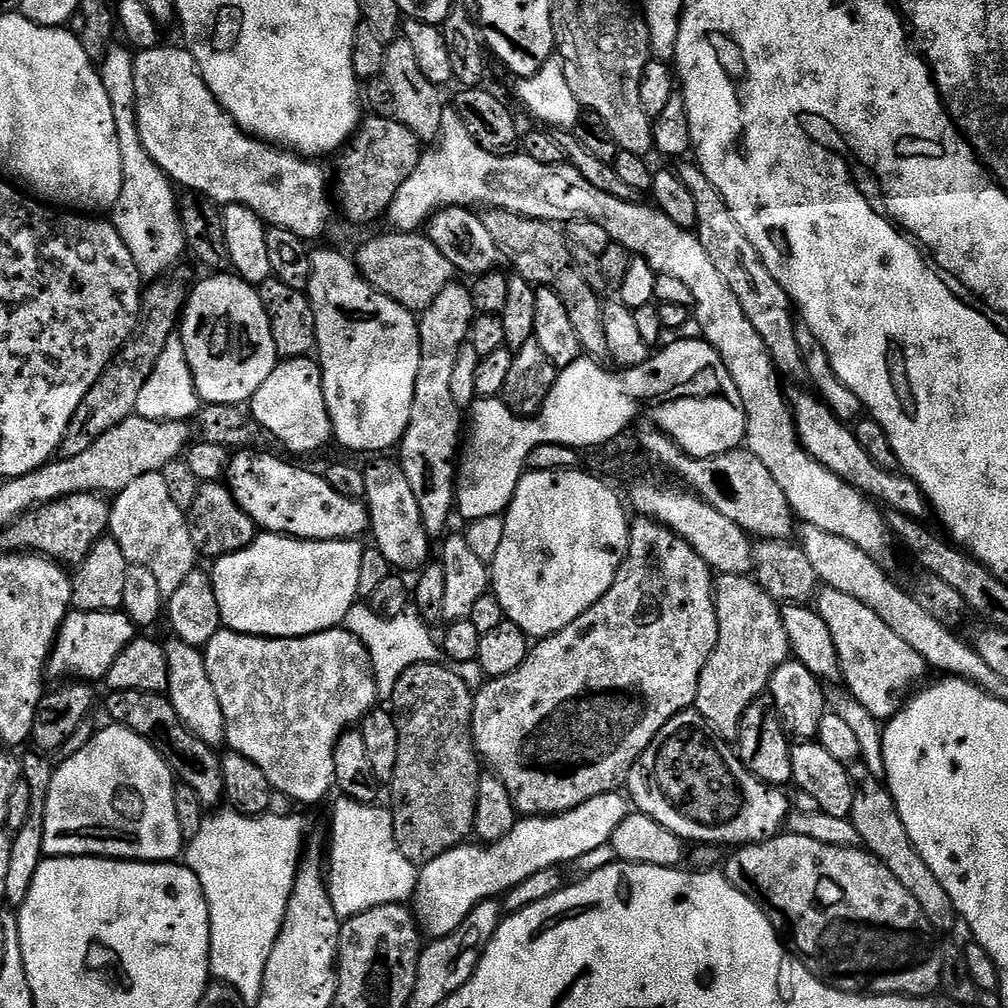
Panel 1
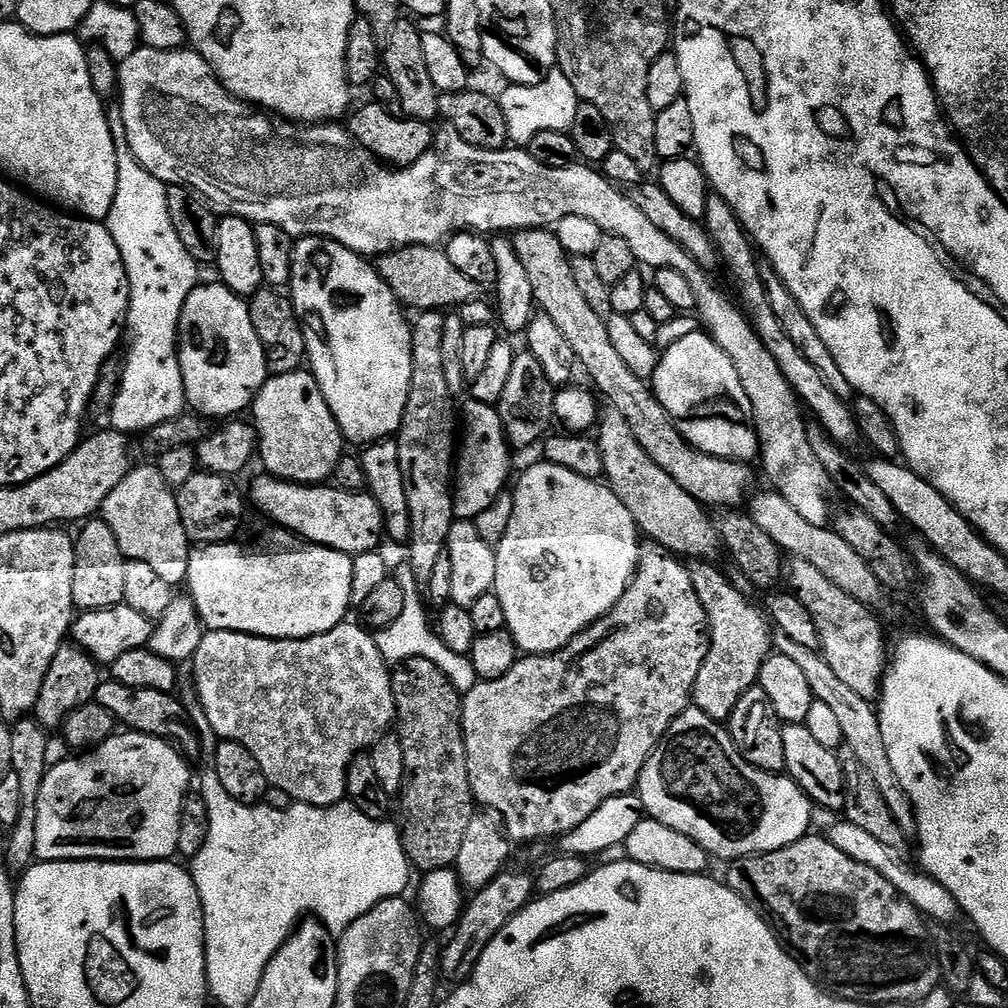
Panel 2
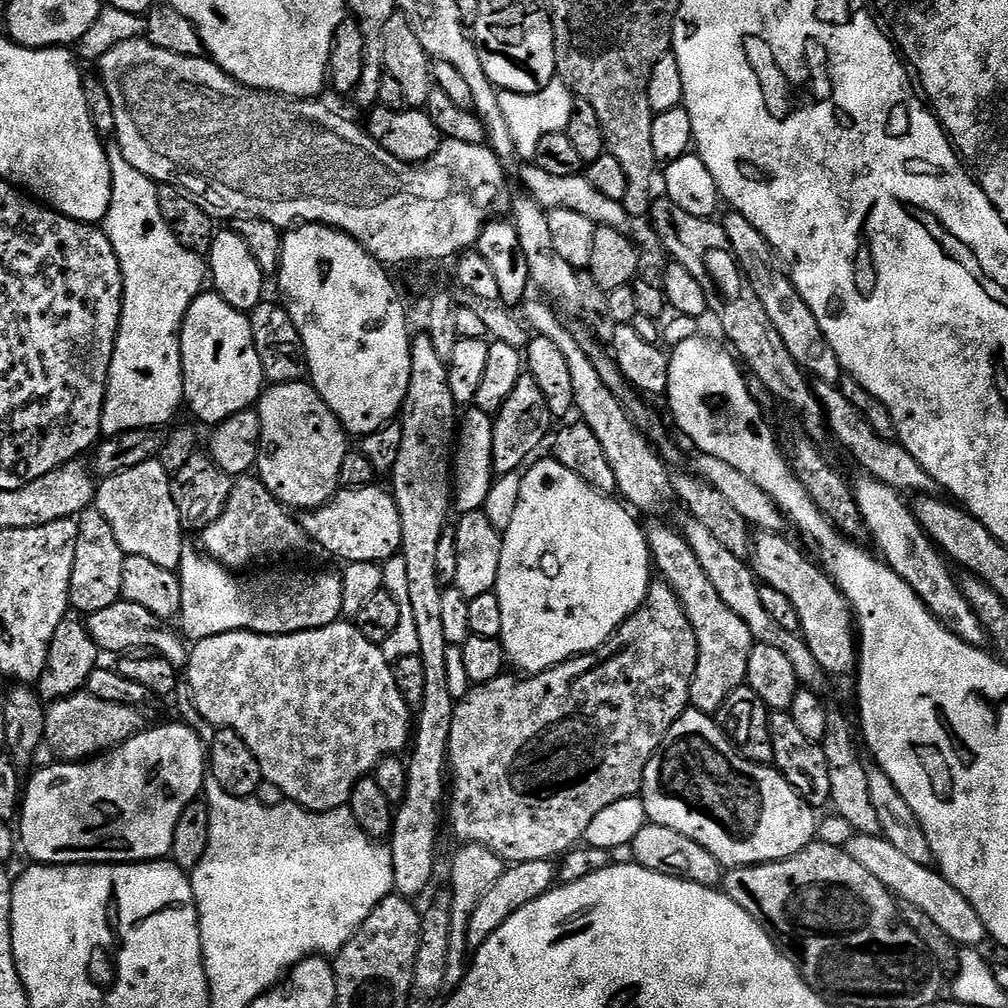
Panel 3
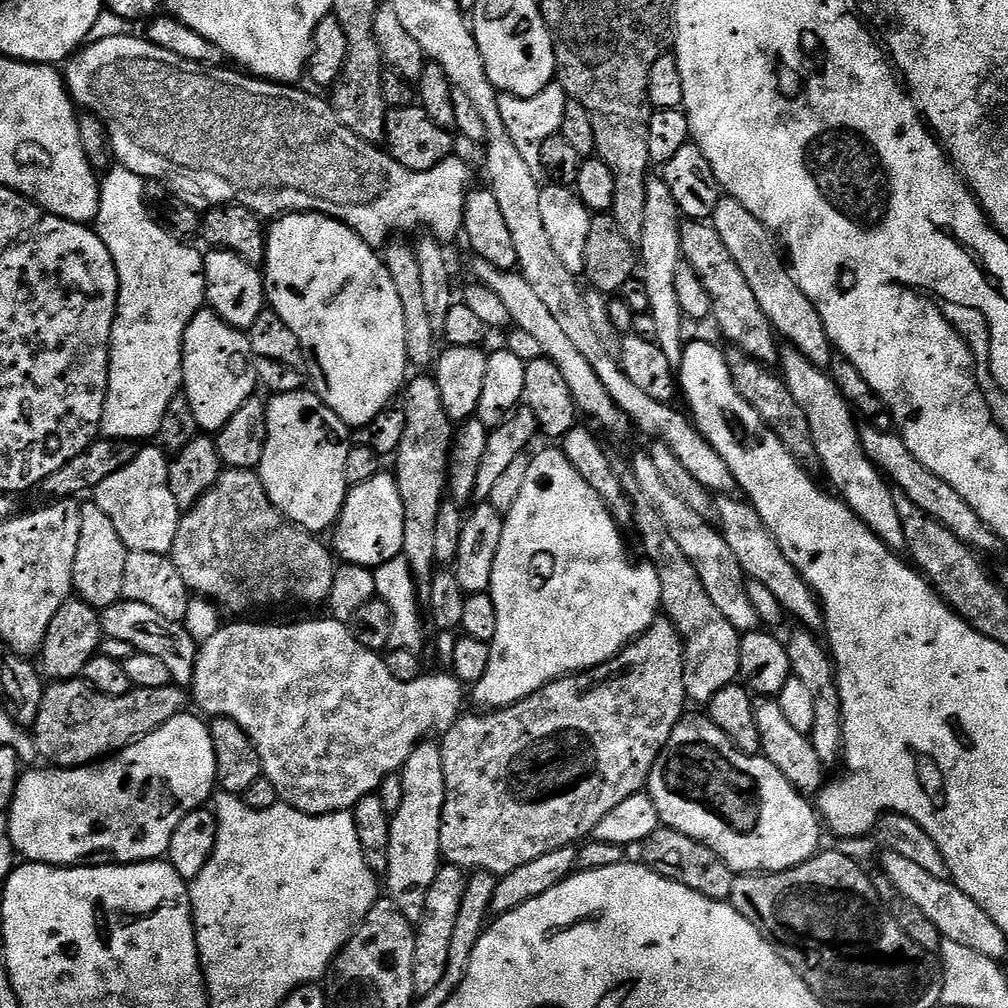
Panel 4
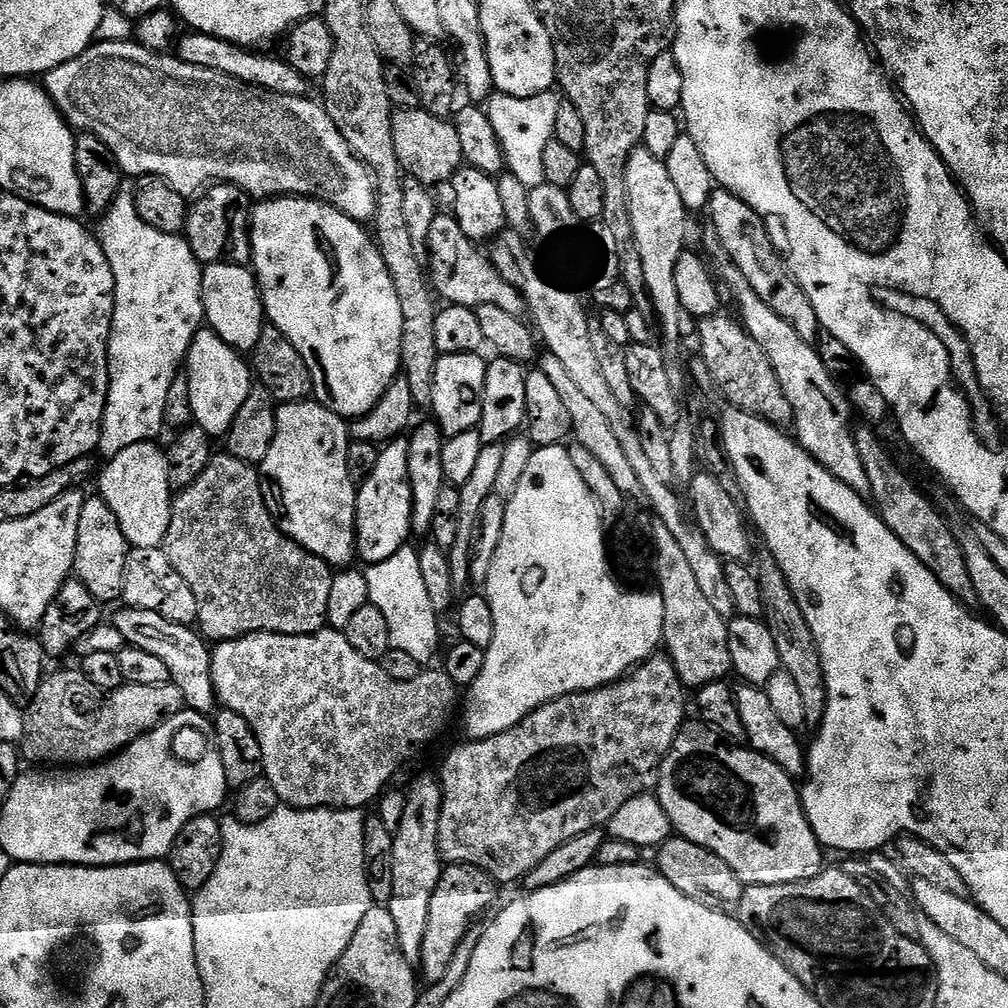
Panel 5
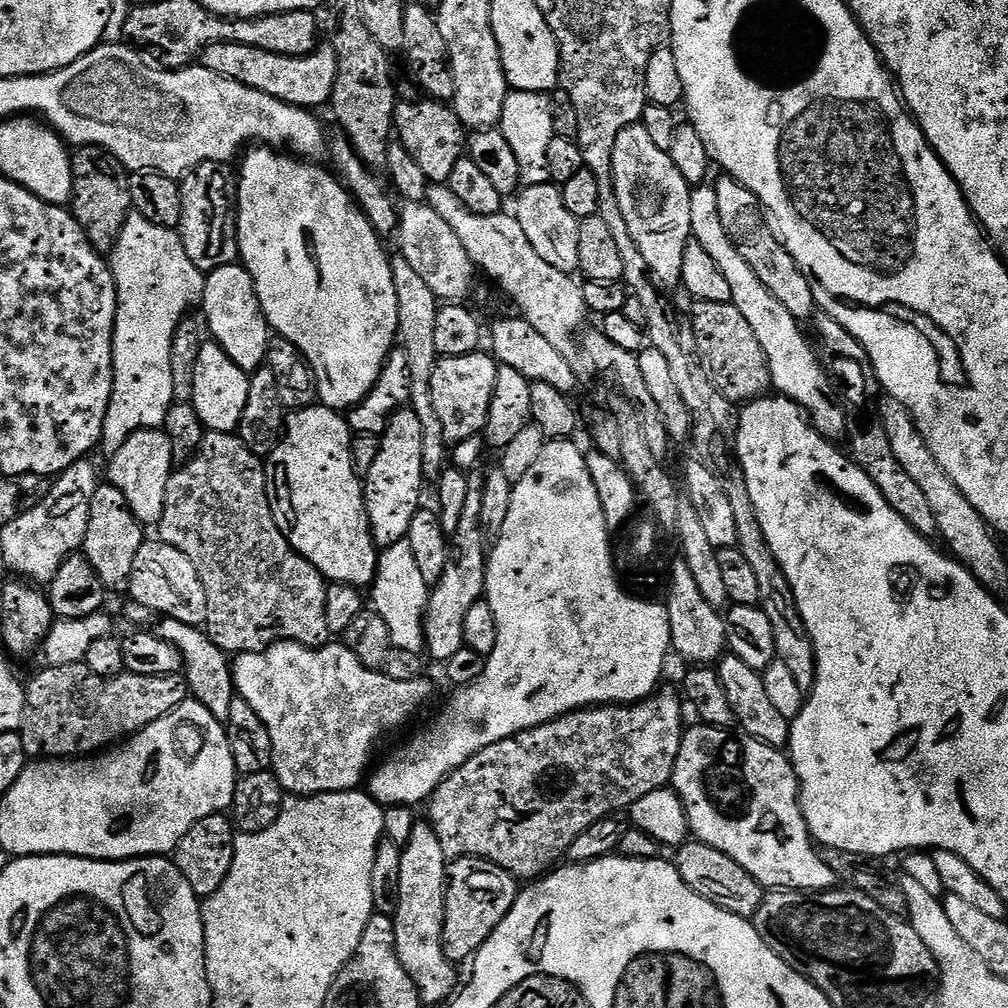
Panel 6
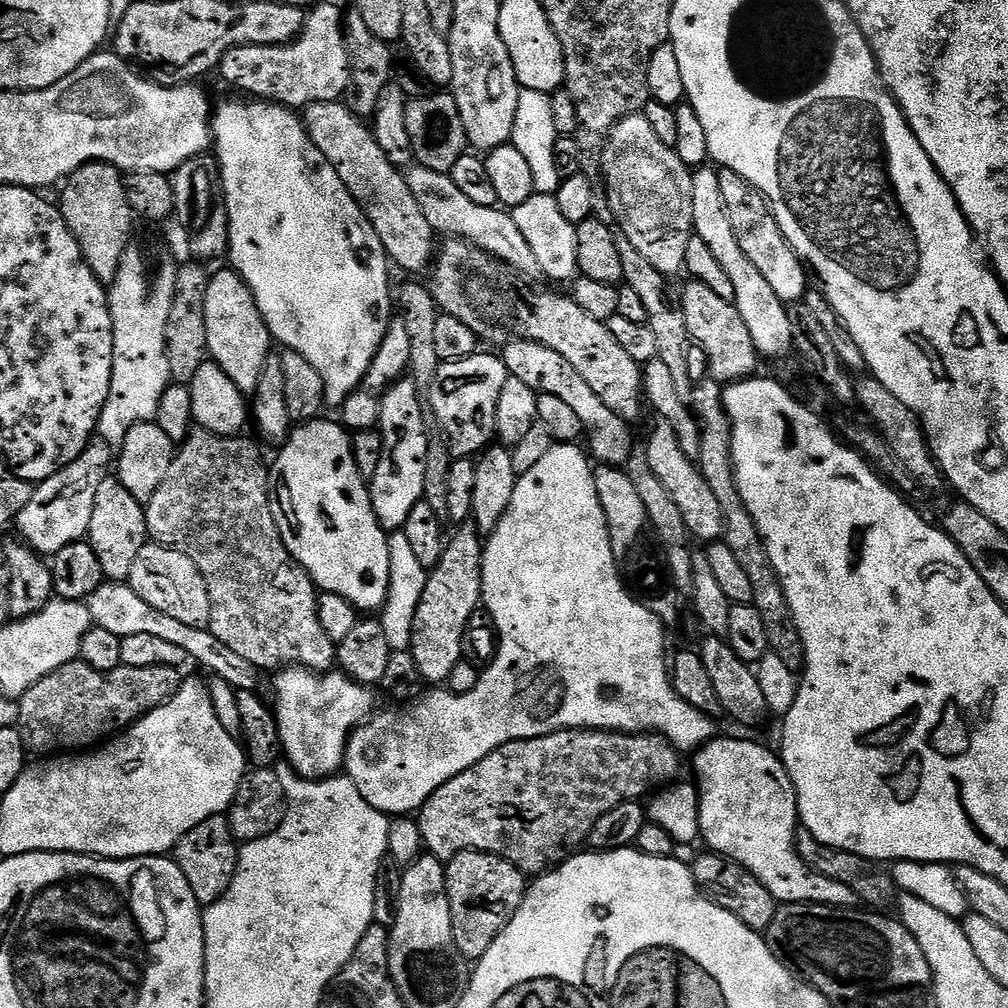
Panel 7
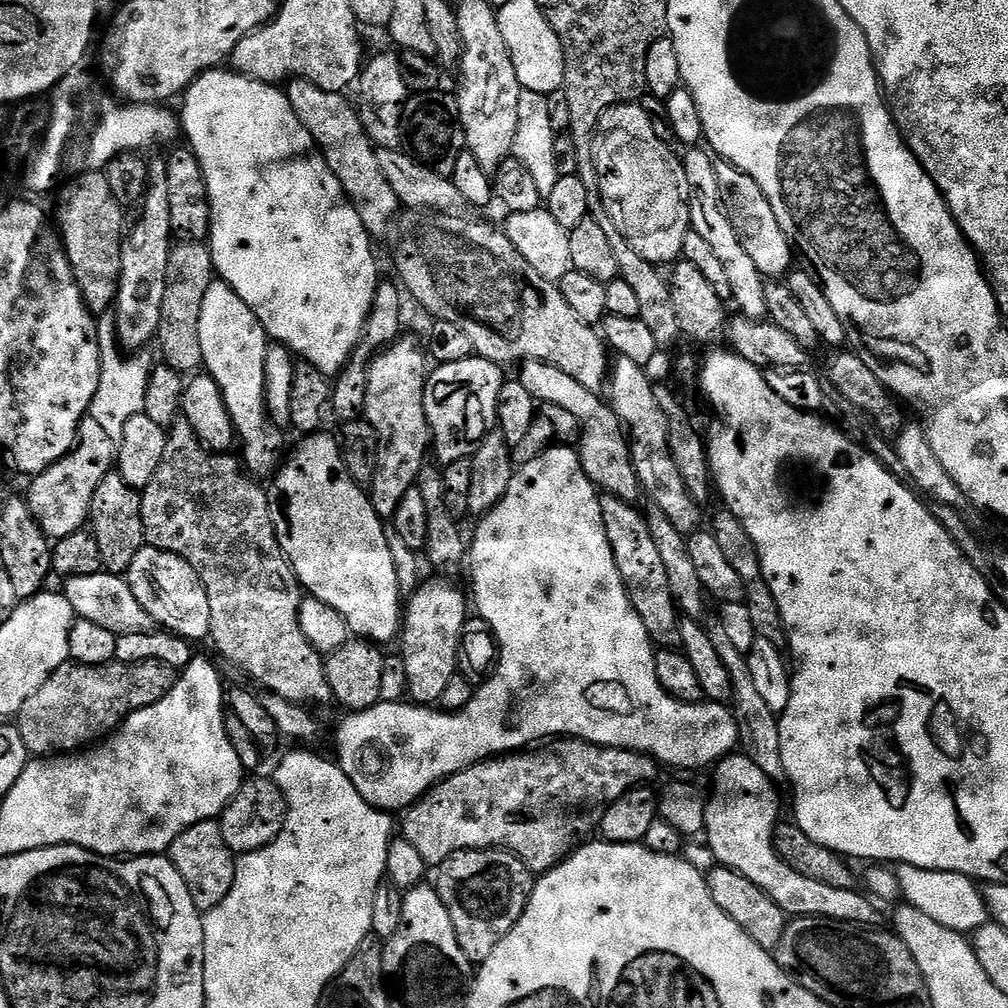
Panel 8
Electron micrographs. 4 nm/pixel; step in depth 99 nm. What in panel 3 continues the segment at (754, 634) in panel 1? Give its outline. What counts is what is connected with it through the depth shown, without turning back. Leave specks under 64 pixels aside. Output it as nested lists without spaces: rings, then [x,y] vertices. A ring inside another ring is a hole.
[[[652,524],[647,525],[646,535],[655,571],[664,575],[661,576],[663,583],[669,584],[682,602],[698,642],[698,662],[688,691],[691,707],[709,714],[719,713],[726,698],[730,698],[734,690],[745,687],[748,679],[754,643],[750,626],[746,626],[746,622],[742,622],[742,618],[738,618],[738,614],[734,614],[734,610],[730,610],[730,606],[718,598],[718,590],[714,590],[710,578],[706,578],[706,570],[698,566],[698,558],[694,550],[690,550],[683,534],[664,524]]]

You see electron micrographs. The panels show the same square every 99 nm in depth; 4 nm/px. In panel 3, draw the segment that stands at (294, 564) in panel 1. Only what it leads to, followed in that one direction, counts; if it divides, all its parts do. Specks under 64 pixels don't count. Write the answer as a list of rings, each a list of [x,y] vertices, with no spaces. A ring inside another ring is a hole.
[[[186,542],[182,546],[182,558],[180,559],[180,566],[178,575],[180,578],[180,585],[182,586],[182,606],[180,607],[180,615],[178,617],[178,628],[181,633],[189,641],[195,642],[197,640],[205,640],[206,638],[214,638],[223,632],[261,632],[267,636],[285,636],[291,632],[305,632],[306,630],[314,630],[315,628],[325,628],[331,624],[337,623],[342,616],[342,582],[339,575],[332,572],[304,572],[301,576],[280,576],[275,580],[272,576],[260,576],[257,580],[239,580],[237,573],[233,569],[224,567],[219,564],[217,560],[213,560],[211,556],[205,554],[195,543]]]

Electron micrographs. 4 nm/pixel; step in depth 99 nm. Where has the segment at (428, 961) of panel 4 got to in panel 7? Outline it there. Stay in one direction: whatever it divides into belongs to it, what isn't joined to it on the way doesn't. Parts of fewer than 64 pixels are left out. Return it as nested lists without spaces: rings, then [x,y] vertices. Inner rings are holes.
[[[459,852],[446,864],[448,878],[448,897],[450,898],[450,914],[452,915],[452,943],[465,961],[475,962],[490,950],[494,938],[505,926],[507,920],[520,909],[526,891],[526,876],[520,869],[510,863],[501,862],[491,852]],[[525,880],[525,884],[524,884]],[[492,908],[500,908],[500,916]]]

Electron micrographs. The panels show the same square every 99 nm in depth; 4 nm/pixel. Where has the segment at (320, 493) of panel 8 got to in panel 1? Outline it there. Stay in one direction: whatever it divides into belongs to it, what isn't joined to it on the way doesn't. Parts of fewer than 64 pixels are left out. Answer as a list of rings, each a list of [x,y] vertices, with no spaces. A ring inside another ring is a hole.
[[[300,356],[297,360],[281,359],[276,365],[276,369],[258,386],[258,390],[252,395],[250,401],[250,411],[252,417],[263,426],[265,433],[276,440],[288,452],[293,452],[296,456],[308,456],[311,452],[320,452],[329,443],[333,443],[332,423],[330,414],[326,406],[324,397],[324,383],[322,382],[322,370],[315,359],[308,356]]]

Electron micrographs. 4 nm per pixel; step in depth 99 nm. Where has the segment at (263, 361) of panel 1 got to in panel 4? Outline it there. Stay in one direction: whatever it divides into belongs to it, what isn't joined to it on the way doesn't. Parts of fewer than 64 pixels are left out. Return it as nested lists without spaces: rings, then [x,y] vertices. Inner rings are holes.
[[[205,306],[186,326],[184,349],[182,350],[183,395],[188,397],[190,410],[198,418],[201,433],[219,432],[230,418],[257,391],[258,377],[256,361],[252,355],[252,344],[241,329],[227,324],[218,313]]]

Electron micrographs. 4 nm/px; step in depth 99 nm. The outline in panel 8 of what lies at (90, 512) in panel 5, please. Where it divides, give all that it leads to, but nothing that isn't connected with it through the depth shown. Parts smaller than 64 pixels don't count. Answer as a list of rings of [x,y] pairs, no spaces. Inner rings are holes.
[[[116,470],[109,472],[106,478],[102,478],[102,482],[98,482],[98,490],[94,490],[90,531],[96,537],[98,550],[102,550],[104,571],[113,572],[115,576],[124,576],[130,562],[134,562],[138,550],[146,547],[140,497],[141,493],[131,488]]]

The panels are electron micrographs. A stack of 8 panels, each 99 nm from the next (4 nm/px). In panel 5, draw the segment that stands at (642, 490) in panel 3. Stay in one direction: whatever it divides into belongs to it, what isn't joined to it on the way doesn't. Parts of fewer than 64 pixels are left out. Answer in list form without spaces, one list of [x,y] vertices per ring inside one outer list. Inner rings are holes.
[[[437,214],[434,226],[430,226],[426,261],[435,295],[448,304],[461,304],[474,309],[498,306],[498,310],[506,310],[506,314],[523,317],[526,305],[522,294],[510,282],[506,282],[506,278],[502,278],[500,271],[492,265],[491,259],[476,248],[479,248],[477,243],[462,234],[462,226],[458,226],[455,215]]]

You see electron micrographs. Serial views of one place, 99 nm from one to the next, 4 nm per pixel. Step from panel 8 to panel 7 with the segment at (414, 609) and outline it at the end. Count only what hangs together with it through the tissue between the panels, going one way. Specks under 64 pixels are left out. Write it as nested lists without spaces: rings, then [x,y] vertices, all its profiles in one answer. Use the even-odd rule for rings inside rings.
[[[460,526],[455,529],[456,533],[451,533],[450,539],[445,543],[444,553],[438,562],[436,568],[431,569],[428,573],[428,581],[426,582],[426,590],[422,590],[422,602],[418,602],[418,614],[414,614],[414,630],[412,631],[412,646],[411,653],[416,663],[416,669],[420,675],[420,680],[423,683],[428,683],[428,686],[444,686],[447,685],[450,678],[450,670],[454,670],[454,666],[458,666],[458,662],[464,659],[464,651],[462,650],[462,634],[466,630],[466,622],[470,622],[470,618],[478,611],[482,604],[484,591],[482,590],[482,562],[484,561],[484,545],[479,532],[472,526]]]

